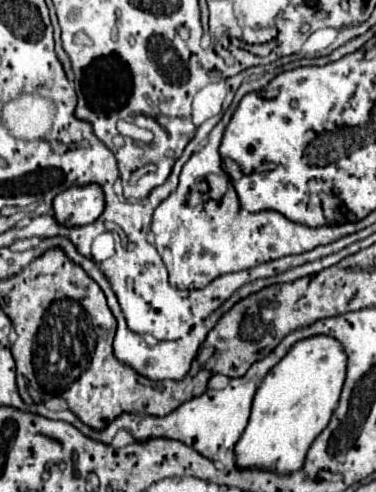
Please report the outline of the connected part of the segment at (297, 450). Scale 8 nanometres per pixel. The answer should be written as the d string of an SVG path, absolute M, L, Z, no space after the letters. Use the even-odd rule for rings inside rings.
M312 335L312 337L298 341L286 353L286 357L274 369L270 369L270 373L264 377L262 385L256 391L256 397L252 401L250 421L236 445L238 467L270 469L270 465L274 465L278 473L298 471L306 457L306 449L312 445L314 437L318 437L318 433L328 425L338 405L340 391L346 379L346 369L348 369L348 355L336 337Z

